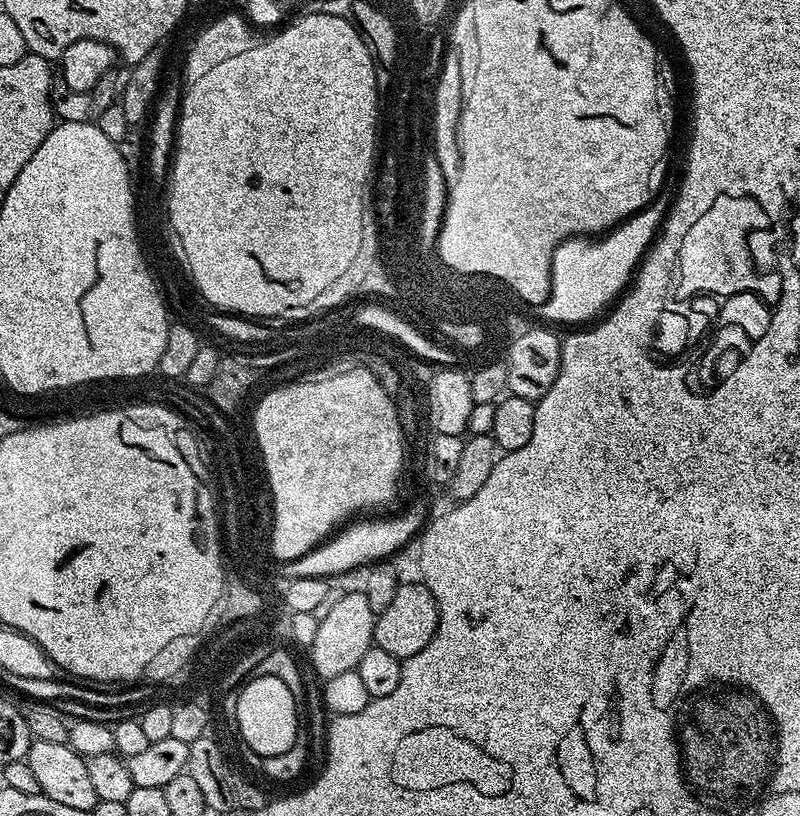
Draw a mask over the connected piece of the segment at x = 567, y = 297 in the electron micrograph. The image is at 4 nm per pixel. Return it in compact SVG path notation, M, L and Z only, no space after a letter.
M664 196L655 200L656 197L647 206L641 208L635 216L628 217L627 220L617 224L615 228L599 238L563 240L552 256L552 289L548 291L548 299L539 305L538 312L541 312L548 320L557 320L560 324L572 324L568 326L580 326L593 318L599 317L629 287L642 257L649 251L662 221L669 211L670 200L667 200Z

